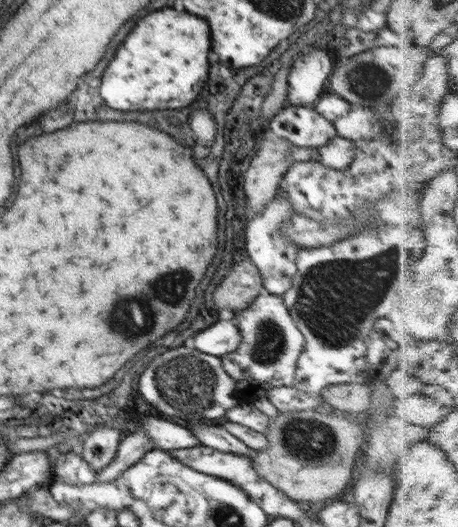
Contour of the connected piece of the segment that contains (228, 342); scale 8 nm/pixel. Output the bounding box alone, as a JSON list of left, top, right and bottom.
[194,316,242,357]

